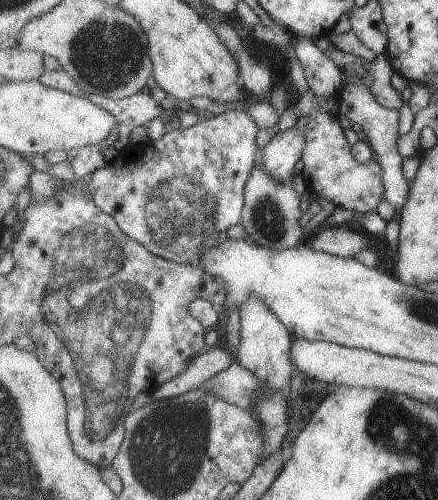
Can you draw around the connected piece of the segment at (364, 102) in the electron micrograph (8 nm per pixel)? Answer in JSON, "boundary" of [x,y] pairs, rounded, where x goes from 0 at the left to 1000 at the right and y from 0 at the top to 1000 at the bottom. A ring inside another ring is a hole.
{"boundary":[[[788,148],[790,168],[765,202],[765,220],[790,248],[811,252],[831,262],[840,272],[840,284],[858,306],[858,318],[874,334],[877,370],[881,376],[879,400],[904,418],[920,418],[936,398],[936,360],[922,350],[922,316],[909,302],[909,278],[913,278],[913,220],[877,214],[863,206],[854,186],[845,184],[833,156]]]}

